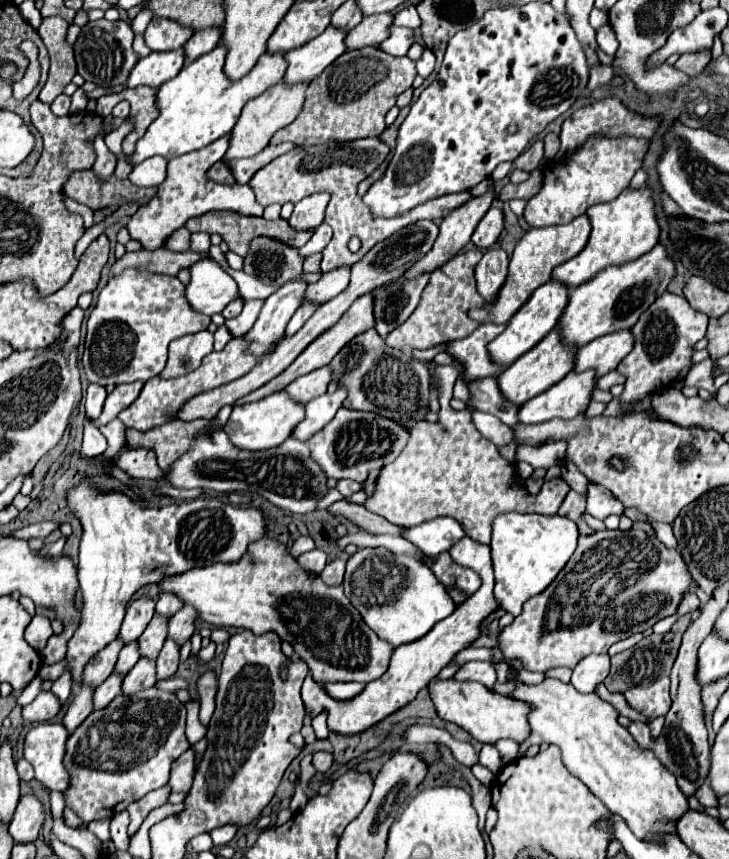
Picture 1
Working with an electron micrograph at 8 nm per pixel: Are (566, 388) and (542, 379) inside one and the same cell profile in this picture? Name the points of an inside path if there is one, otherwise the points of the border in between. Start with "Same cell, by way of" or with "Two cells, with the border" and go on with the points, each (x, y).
Two cells, with the border (535, 398), (543, 393), (543, 391), (548, 391), (549, 387), (558, 383), (561, 379), (564, 379), (565, 375), (568, 375), (572, 370)

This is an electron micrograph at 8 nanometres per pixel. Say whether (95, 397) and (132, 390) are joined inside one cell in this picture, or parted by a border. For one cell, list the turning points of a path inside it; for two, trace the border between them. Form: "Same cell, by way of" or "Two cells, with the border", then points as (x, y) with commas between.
Two cells, with the border (97, 421), (98, 418), (101, 416), (102, 408), (104, 407), (105, 401), (107, 400), (108, 394)

